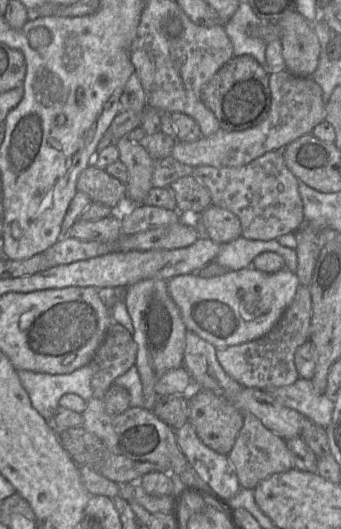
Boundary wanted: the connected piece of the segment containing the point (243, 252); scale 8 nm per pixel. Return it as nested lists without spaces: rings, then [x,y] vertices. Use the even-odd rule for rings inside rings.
[[[239,237],[224,244],[214,262],[227,268],[229,271],[238,271],[251,267],[253,260],[265,252],[274,252],[285,260],[285,268],[296,273],[298,257],[296,250],[282,246],[278,240],[259,241]]]

